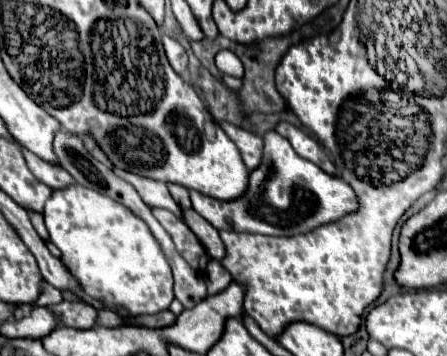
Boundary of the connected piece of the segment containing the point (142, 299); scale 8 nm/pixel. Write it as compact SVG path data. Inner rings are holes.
M79 184L69 186L65 190L53 190L51 198L45 204L45 226L49 230L51 242L61 250L61 260L69 268L69 272L79 280L81 288L109 306L123 306L131 316L141 314L157 314L169 308L173 300L173 274L171 268L149 232L149 228L137 218L129 208L111 200L109 196L97 194Z

